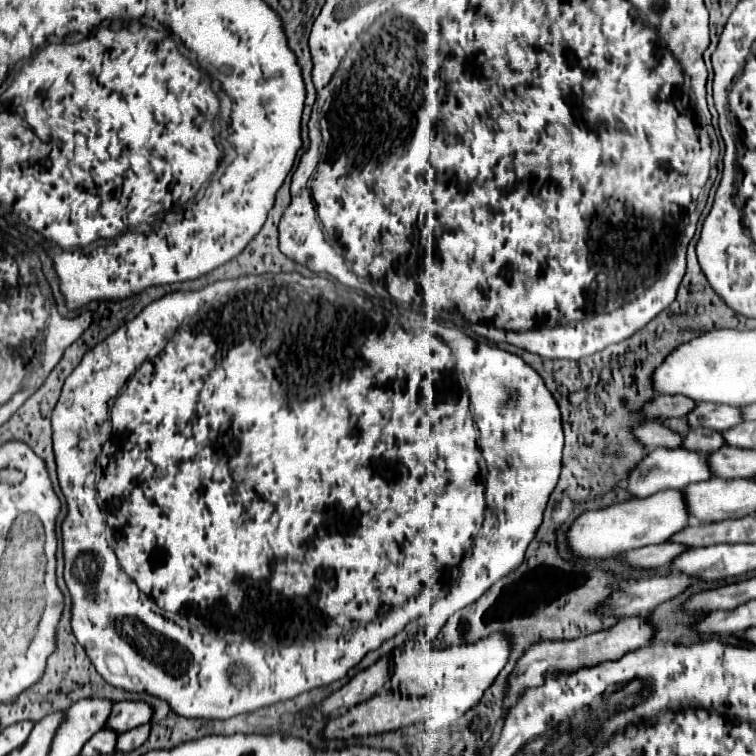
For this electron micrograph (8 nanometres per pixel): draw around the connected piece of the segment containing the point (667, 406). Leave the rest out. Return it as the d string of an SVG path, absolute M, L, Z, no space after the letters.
M659 394L657 398L653 398L653 404L649 402L649 406L645 406L645 410L641 410L641 414L645 414L645 418L659 418L659 420L683 418L693 406L695 406L695 402L685 396Z

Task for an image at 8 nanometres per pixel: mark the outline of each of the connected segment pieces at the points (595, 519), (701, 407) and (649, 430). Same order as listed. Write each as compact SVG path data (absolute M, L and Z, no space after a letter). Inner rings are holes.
M663 490L649 498L629 498L601 510L585 510L565 532L567 546L577 558L615 558L627 550L667 542L689 522L681 490Z
M697 402L697 406L685 416L691 428L711 428L711 430L727 430L741 422L741 410L733 406L721 406L713 402Z
M651 420L651 422L641 422L641 426L633 428L633 436L645 446L645 448L657 448L657 446L667 446L667 448L677 448L681 446L681 434L661 426L661 422Z

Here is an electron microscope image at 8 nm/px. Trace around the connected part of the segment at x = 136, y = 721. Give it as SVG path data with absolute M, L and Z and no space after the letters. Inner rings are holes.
M117 702L113 704L109 720L103 728L111 728L113 732L123 734L131 728L147 724L151 720L151 714L153 710L145 702Z

